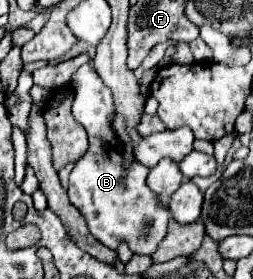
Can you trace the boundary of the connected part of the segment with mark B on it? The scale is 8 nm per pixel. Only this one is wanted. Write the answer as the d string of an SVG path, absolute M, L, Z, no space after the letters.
M92 63L82 65L74 77L72 77L72 89L76 93L74 105L72 105L72 113L76 117L78 123L84 125L86 133L88 133L88 151L76 161L74 169L69 176L68 197L70 203L82 213L82 217L86 219L86 225L90 229L90 233L108 249L118 249L120 243L126 243L134 255L154 255L154 251L158 249L158 245L162 243L162 239L166 237L166 229L168 229L168 221L170 221L170 209L160 201L160 195L152 193L146 187L146 175L148 175L148 167L140 165L138 161L132 161L130 167L124 167L124 147L118 139L118 135L112 129L112 115L116 113L114 107L114 97L112 91L100 81L96 69L92 69Z

